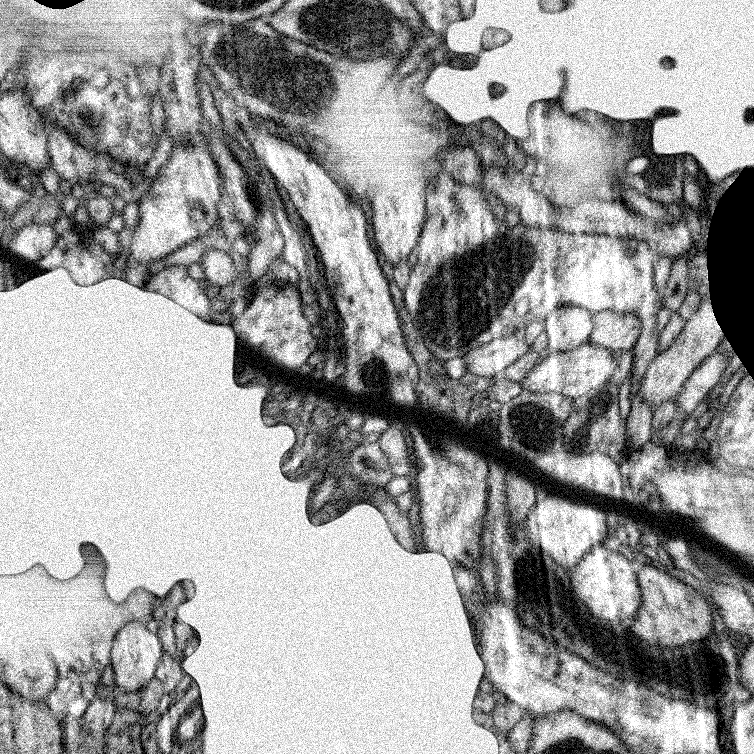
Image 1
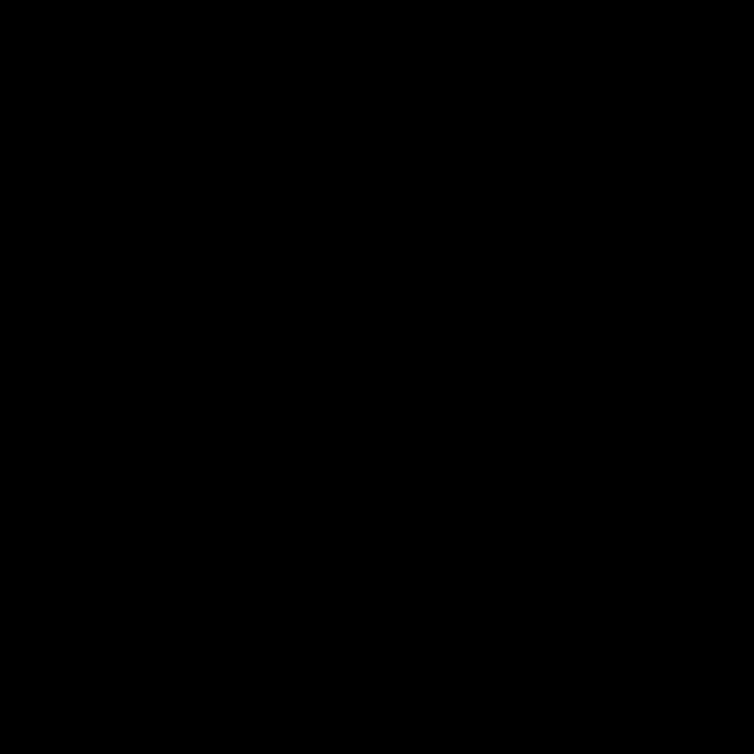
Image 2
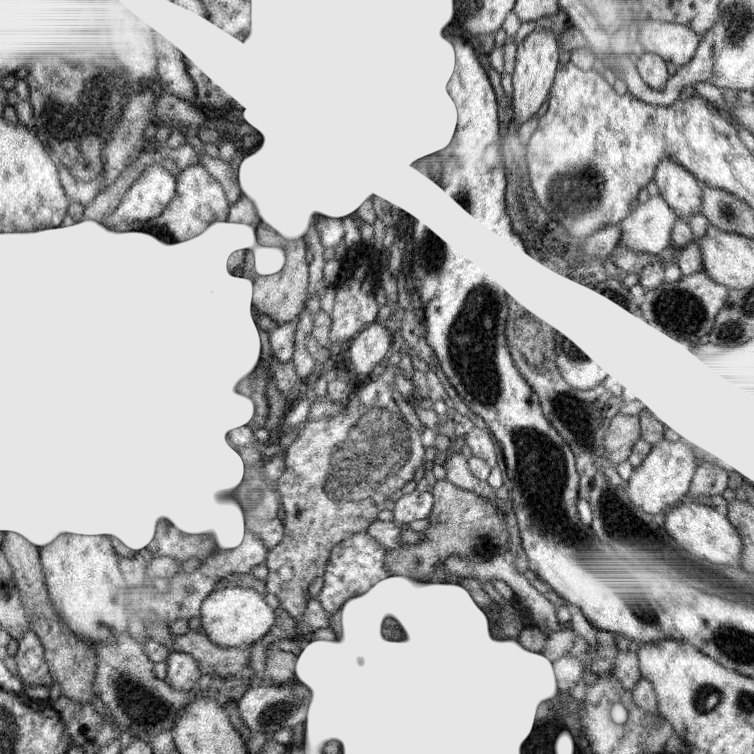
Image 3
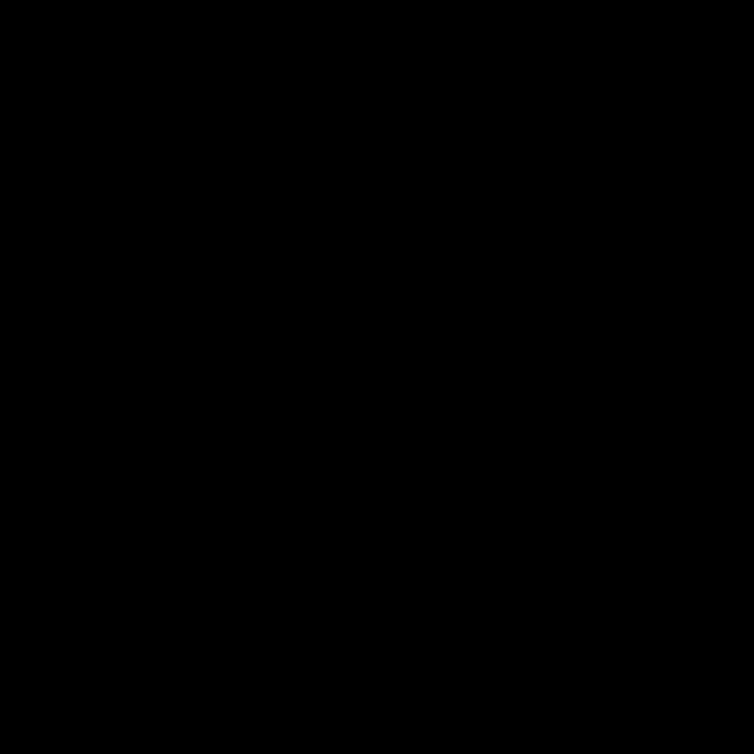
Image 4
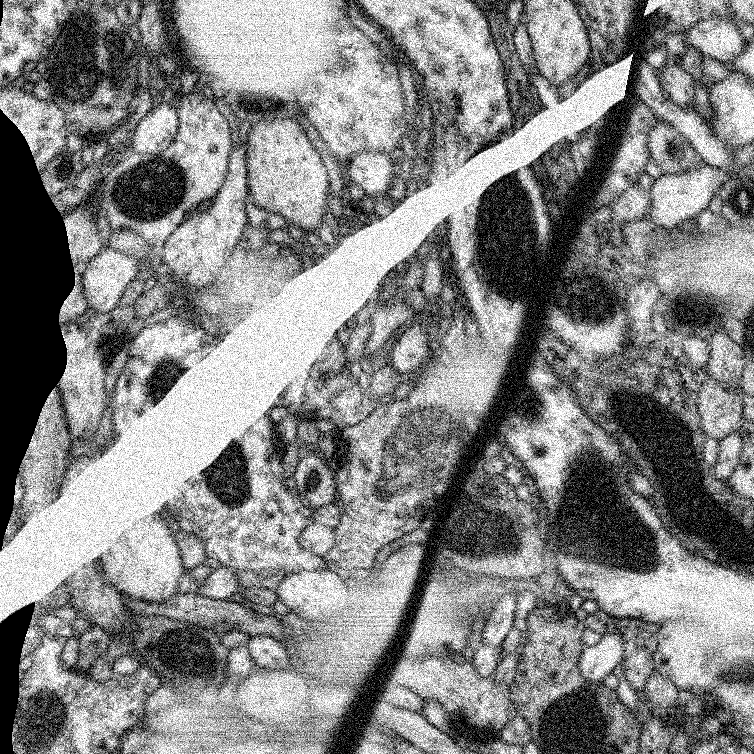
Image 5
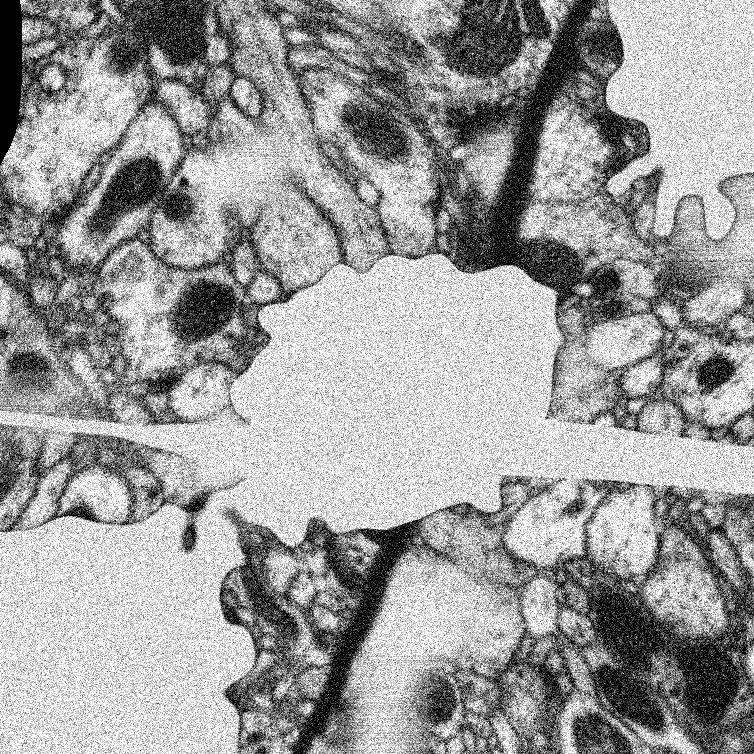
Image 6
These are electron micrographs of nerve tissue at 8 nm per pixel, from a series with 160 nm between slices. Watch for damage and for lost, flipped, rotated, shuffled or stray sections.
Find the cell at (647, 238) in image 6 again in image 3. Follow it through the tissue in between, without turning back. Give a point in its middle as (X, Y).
(680, 189)

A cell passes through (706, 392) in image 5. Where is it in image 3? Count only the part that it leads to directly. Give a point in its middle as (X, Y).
(624, 432)

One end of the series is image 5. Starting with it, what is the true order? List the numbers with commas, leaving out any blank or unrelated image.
5, 3, 1, 6

